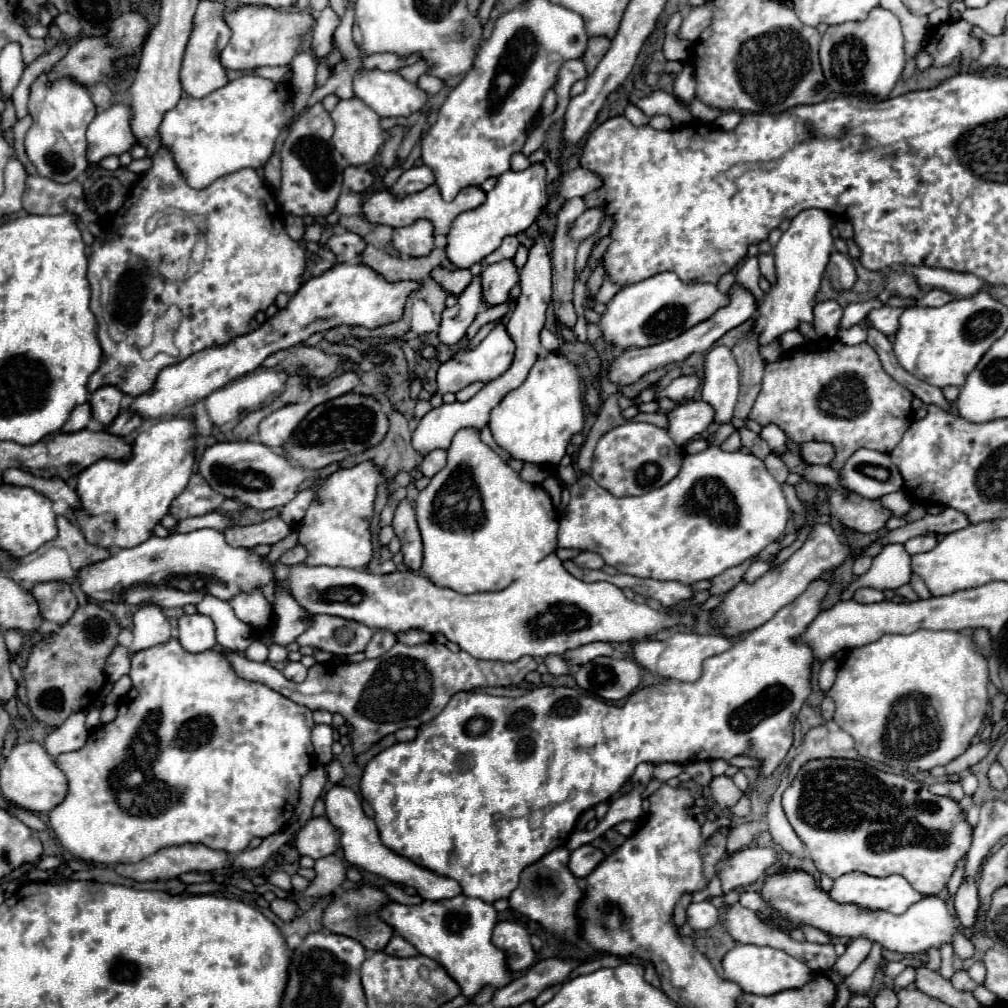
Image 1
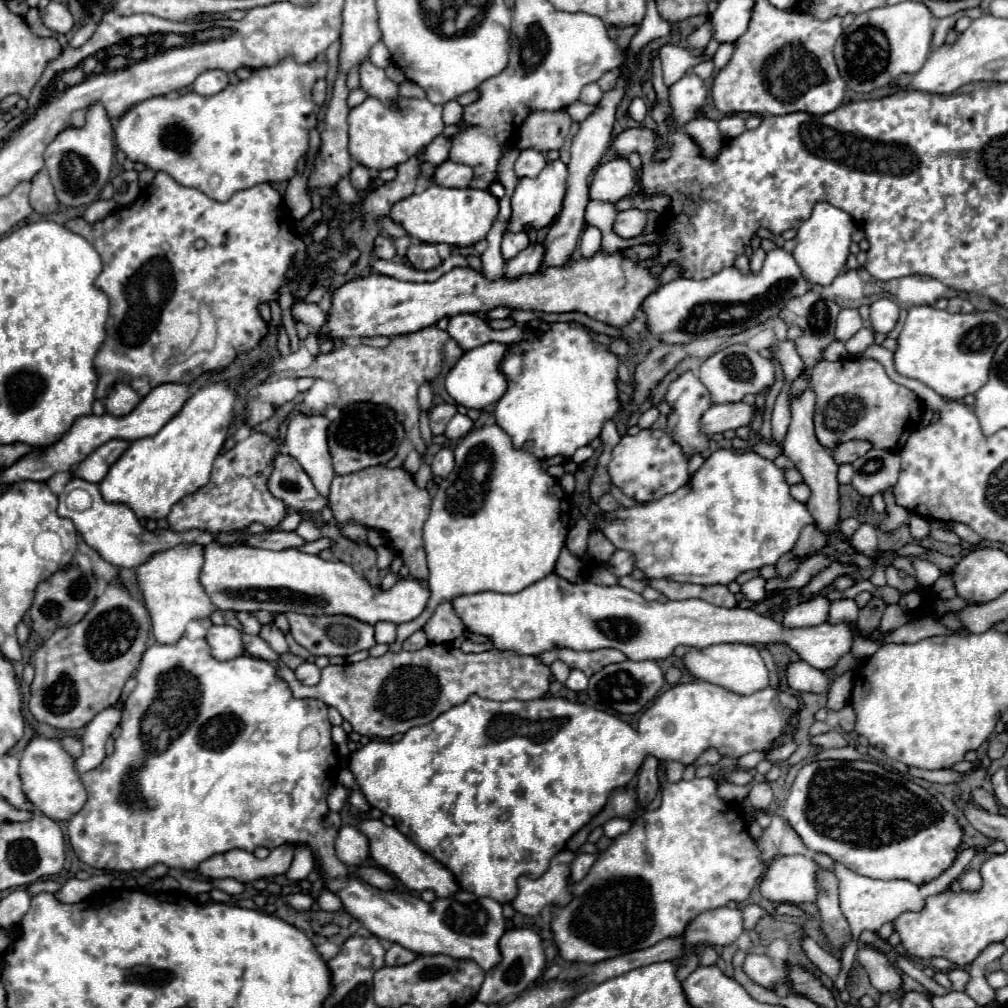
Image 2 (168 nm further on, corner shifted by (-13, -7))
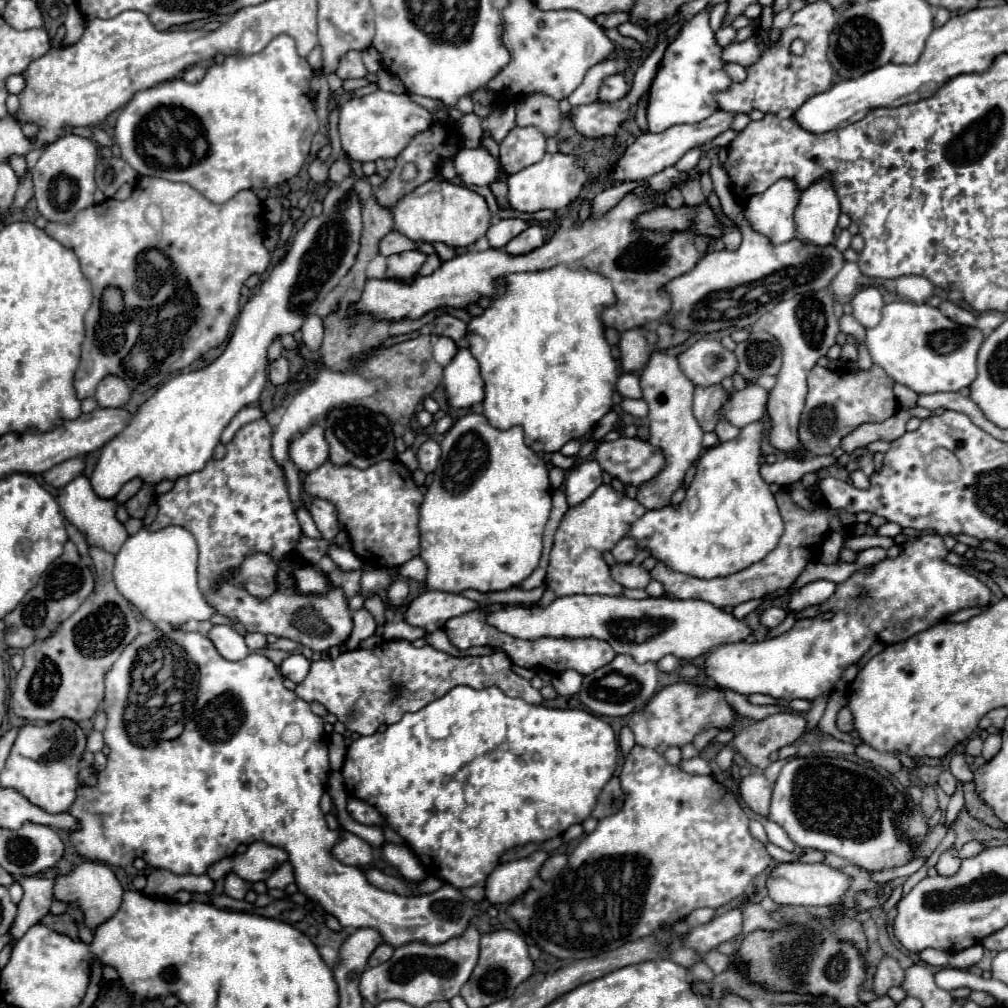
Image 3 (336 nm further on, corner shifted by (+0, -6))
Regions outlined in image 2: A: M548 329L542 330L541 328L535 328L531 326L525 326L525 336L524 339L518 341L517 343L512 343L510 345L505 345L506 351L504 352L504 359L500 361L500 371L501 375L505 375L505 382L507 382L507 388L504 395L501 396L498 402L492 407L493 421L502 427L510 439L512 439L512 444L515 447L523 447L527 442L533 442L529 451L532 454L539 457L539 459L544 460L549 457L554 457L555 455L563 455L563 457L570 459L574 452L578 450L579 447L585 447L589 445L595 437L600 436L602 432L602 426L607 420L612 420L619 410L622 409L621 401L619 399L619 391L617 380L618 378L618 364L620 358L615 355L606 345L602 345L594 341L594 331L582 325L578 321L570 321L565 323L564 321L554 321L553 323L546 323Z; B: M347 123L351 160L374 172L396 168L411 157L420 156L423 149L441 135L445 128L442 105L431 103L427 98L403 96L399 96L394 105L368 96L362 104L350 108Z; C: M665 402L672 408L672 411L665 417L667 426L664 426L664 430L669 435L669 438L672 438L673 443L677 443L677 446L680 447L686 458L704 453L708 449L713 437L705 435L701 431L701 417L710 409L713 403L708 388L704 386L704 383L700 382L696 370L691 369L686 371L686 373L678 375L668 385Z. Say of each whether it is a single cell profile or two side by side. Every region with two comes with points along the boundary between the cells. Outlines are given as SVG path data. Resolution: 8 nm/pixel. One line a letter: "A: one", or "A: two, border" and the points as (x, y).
A: one
B: one
C: one

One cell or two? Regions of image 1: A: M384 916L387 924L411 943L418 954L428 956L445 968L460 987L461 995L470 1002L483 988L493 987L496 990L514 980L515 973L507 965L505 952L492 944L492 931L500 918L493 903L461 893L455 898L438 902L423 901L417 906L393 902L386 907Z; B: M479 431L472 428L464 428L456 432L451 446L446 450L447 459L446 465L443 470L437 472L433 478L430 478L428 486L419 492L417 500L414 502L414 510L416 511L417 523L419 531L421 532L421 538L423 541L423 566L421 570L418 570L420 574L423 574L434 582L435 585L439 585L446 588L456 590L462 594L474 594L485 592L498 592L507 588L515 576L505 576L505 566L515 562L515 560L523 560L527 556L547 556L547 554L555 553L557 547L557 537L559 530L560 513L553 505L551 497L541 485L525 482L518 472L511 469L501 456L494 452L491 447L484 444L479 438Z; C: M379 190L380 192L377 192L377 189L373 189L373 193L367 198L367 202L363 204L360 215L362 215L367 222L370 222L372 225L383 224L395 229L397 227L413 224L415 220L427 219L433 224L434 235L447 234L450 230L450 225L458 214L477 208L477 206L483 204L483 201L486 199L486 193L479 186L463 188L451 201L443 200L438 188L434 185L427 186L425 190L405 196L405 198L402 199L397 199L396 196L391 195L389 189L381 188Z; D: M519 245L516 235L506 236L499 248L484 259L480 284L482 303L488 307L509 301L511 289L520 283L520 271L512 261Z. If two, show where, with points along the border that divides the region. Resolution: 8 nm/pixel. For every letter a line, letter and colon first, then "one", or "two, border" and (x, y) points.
A: one
B: one
C: one
D: two, border (511, 260), (504, 259), (484, 264)

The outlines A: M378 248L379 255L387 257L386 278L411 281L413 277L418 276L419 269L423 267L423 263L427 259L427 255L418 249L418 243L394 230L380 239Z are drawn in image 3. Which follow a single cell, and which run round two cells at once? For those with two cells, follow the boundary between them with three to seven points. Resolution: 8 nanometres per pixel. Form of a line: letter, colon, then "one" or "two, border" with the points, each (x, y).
A: two, border (417, 249), (406, 249), (387, 257)

